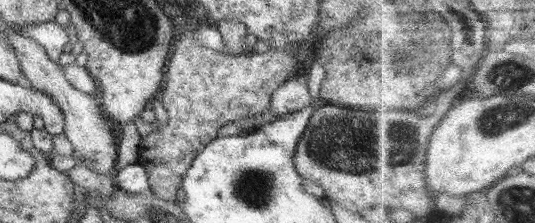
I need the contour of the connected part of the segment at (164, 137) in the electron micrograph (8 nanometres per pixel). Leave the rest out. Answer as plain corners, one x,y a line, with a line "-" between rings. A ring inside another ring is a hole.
198,28
181,29
167,59
165,78
159,88
159,99
162,100
162,104
167,110
168,123
165,126
159,125
158,131
142,135
140,145
138,145
137,163
146,172
150,182
150,192
155,197
167,202
177,201
178,189
181,187
183,177
190,169
194,157
207,144
210,144
211,140
218,137
220,127
269,111
274,90
293,76
294,65
298,63
298,58
290,54
290,49
292,49
290,44
285,48
272,47
263,53
248,50
243,58
198,45
196,37
194,37
196,30

